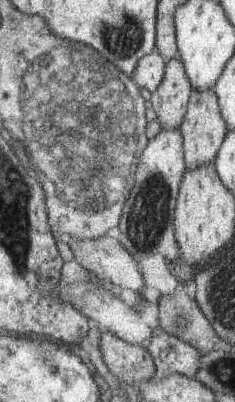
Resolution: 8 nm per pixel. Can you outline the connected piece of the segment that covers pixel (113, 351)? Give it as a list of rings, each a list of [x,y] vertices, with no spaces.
[[[106,329],[101,330],[100,339],[100,351],[103,361],[117,380],[125,381],[127,384],[137,385],[138,381],[148,381],[157,377],[157,365],[149,348],[144,349],[142,346],[129,344],[115,333]]]

